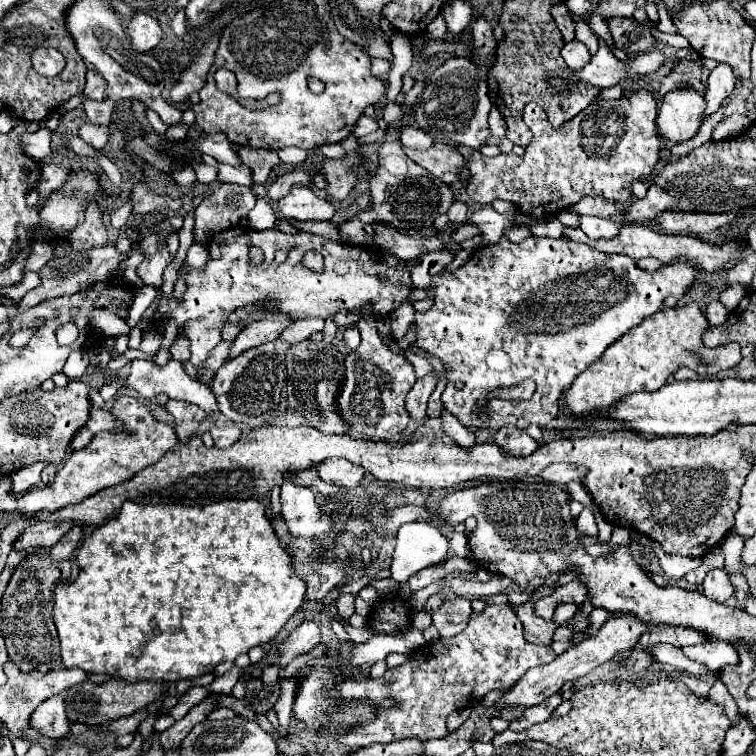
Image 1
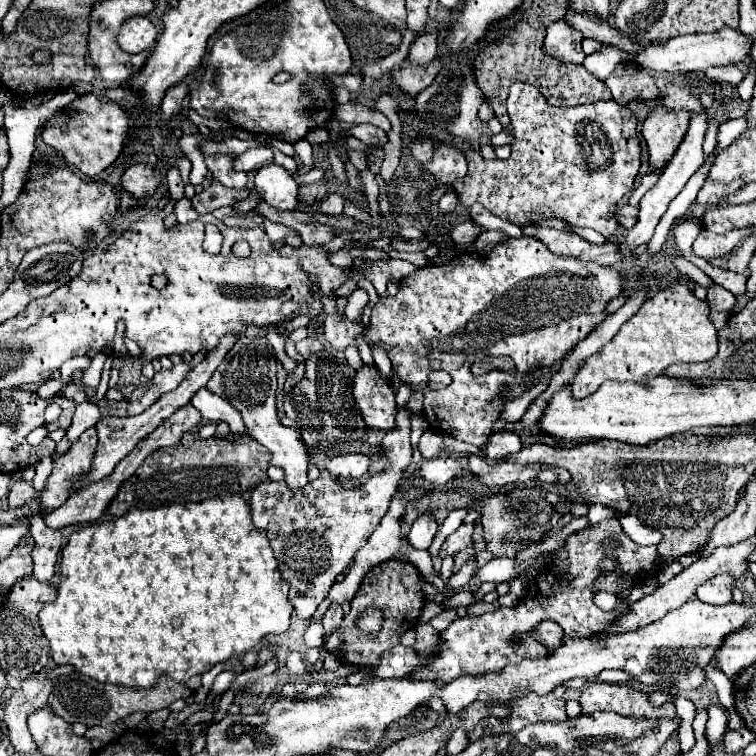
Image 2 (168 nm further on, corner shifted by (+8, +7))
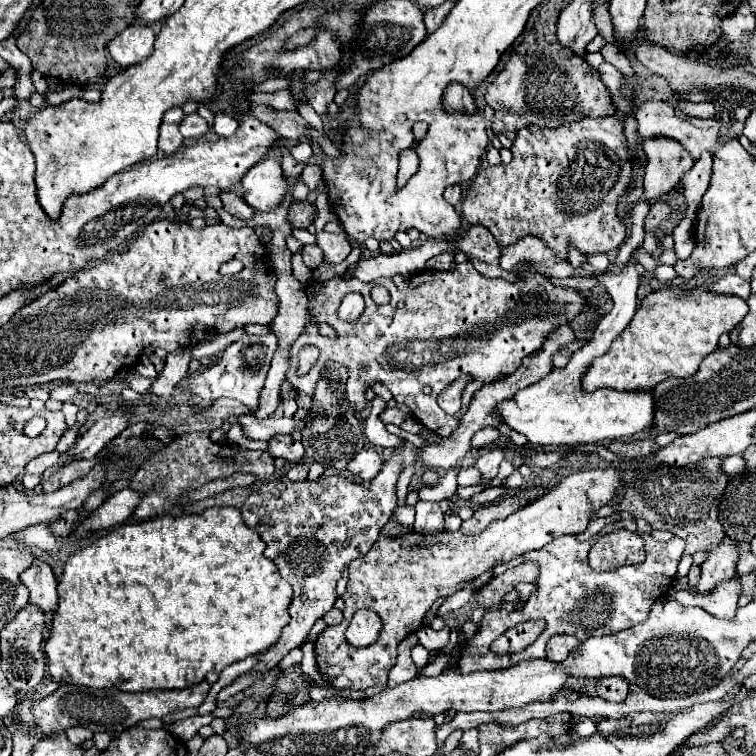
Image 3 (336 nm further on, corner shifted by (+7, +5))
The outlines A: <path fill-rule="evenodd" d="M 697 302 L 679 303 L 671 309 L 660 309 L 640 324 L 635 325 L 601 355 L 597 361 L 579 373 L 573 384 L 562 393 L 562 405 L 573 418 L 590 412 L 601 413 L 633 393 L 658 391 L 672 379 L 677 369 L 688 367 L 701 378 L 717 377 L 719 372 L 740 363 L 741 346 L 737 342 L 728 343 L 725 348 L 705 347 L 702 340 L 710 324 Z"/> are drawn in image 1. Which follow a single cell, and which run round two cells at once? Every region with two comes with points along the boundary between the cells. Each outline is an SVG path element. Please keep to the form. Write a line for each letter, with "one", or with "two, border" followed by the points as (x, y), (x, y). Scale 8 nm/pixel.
A: one

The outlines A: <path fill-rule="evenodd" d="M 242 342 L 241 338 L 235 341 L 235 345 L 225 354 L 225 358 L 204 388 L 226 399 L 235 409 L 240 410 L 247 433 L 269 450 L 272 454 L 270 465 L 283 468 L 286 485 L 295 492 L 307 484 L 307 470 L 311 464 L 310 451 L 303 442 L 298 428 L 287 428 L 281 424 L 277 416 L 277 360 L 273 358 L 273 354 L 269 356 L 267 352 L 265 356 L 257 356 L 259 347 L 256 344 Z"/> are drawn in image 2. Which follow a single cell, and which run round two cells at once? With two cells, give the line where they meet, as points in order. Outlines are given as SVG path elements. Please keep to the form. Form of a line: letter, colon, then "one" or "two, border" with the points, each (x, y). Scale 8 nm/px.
A: one

